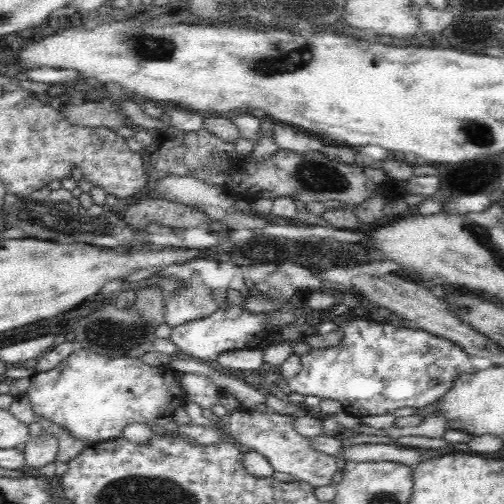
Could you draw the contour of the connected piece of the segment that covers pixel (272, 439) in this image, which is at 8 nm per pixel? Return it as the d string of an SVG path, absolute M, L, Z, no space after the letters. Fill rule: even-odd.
M241 407L226 416L223 432L227 439L264 456L270 462L273 472L290 474L296 480L306 482L314 488L334 483L332 476L336 472L336 459L329 454L314 451L309 439L297 434L292 427L292 417L282 416L271 410L256 412Z

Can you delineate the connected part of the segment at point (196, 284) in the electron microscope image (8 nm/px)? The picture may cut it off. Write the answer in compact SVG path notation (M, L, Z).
M194 273L185 280L182 290L169 295L165 303L165 324L173 329L215 313L219 308L212 299L211 291Z

